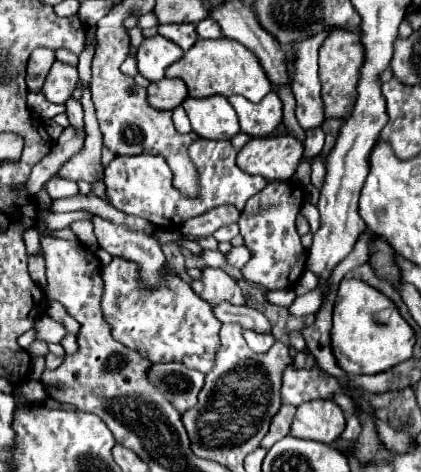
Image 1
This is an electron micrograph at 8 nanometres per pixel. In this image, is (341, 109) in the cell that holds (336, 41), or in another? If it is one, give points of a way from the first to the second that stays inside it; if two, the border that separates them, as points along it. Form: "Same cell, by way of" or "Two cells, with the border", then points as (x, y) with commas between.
Same cell, by way of (332, 76)

